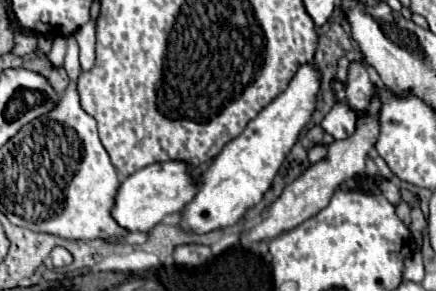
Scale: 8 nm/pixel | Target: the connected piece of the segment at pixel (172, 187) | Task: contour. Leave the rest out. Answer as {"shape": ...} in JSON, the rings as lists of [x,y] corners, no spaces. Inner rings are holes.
{"shape":[[[183,162],[151,164],[121,180],[111,216],[121,228],[129,232],[149,232],[165,216],[179,212],[193,198],[193,194],[195,194],[195,184],[189,176],[189,168],[183,166]]]}

